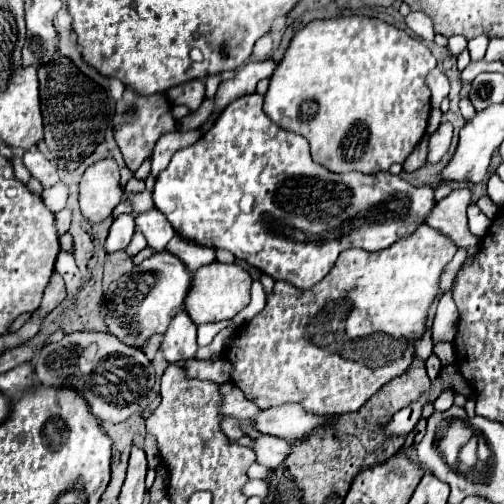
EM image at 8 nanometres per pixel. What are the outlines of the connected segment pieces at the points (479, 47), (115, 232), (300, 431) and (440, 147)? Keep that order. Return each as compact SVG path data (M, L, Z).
M486 33L470 39L468 41L468 49L470 49L472 61L480 61L484 57L484 53L486 53L486 47L488 47L488 35Z
M118 215L110 227L110 233L108 233L108 239L104 243L104 251L106 253L114 253L114 251L122 251L128 247L132 235L136 231L136 225L134 225L134 215Z
M282 405L260 411L252 419L252 425L260 433L294 441L294 439L304 439L306 435L310 435L310 431L318 429L326 421L328 415L308 413L300 405Z
M442 123L434 135L430 135L428 139L428 163L436 163L450 147L452 141L452 125L450 123Z

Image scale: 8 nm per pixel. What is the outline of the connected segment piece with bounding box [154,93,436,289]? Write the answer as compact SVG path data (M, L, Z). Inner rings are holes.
M254 93L254 95L246 95L242 99L236 99L234 103L230 103L218 117L218 121L212 125L210 131L206 131L202 135L202 139L186 149L180 149L174 153L170 165L158 175L156 179L156 187L154 187L154 205L166 215L166 219L172 223L174 231L194 243L206 245L206 247L214 247L214 249L226 249L230 251L236 259L246 261L248 265L260 269L262 273L270 275L274 281L288 281L298 289L310 289L316 283L320 283L330 269L334 267L338 255L346 249L358 247L364 251L380 251L390 247L392 243L396 243L398 239L414 233L426 219L426 215L430 215L430 207L434 207L436 199L434 199L434 189L432 187L414 187L410 183L406 183L404 179L400 179L398 175L392 173L376 173L376 175L362 175L358 171L350 171L350 173L332 173L326 171L322 165L314 163L310 159L310 151L308 151L308 141L302 135L296 135L292 131L286 131L282 127L278 127L264 111L262 111L262 95Z

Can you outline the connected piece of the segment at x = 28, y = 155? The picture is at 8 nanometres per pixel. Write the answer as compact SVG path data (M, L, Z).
M36 147L28 149L28 151L24 153L24 157L22 157L22 159L24 159L26 169L32 173L32 177L40 181L42 189L52 187L54 183L58 183L58 181L60 181L56 165L54 165L54 163L50 163L50 161L48 161L48 159L46 159L46 157L36 149Z

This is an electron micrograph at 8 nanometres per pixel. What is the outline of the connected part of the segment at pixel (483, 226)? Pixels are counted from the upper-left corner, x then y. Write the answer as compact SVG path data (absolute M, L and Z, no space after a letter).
M470 205L468 207L468 229L472 235L476 237L484 237L488 233L488 227L490 227L490 219L478 209L478 205Z

